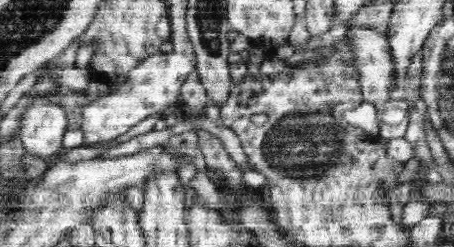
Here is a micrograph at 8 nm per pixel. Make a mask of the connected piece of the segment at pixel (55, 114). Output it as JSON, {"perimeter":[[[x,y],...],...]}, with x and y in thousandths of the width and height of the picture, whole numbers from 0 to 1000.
{"perimeter":[[[108,385],[70,401],[46,466],[42,563],[55,615],[93,640],[108,668],[139,615],[137,555],[150,530],[150,482],[137,425],[110,413]]]}

